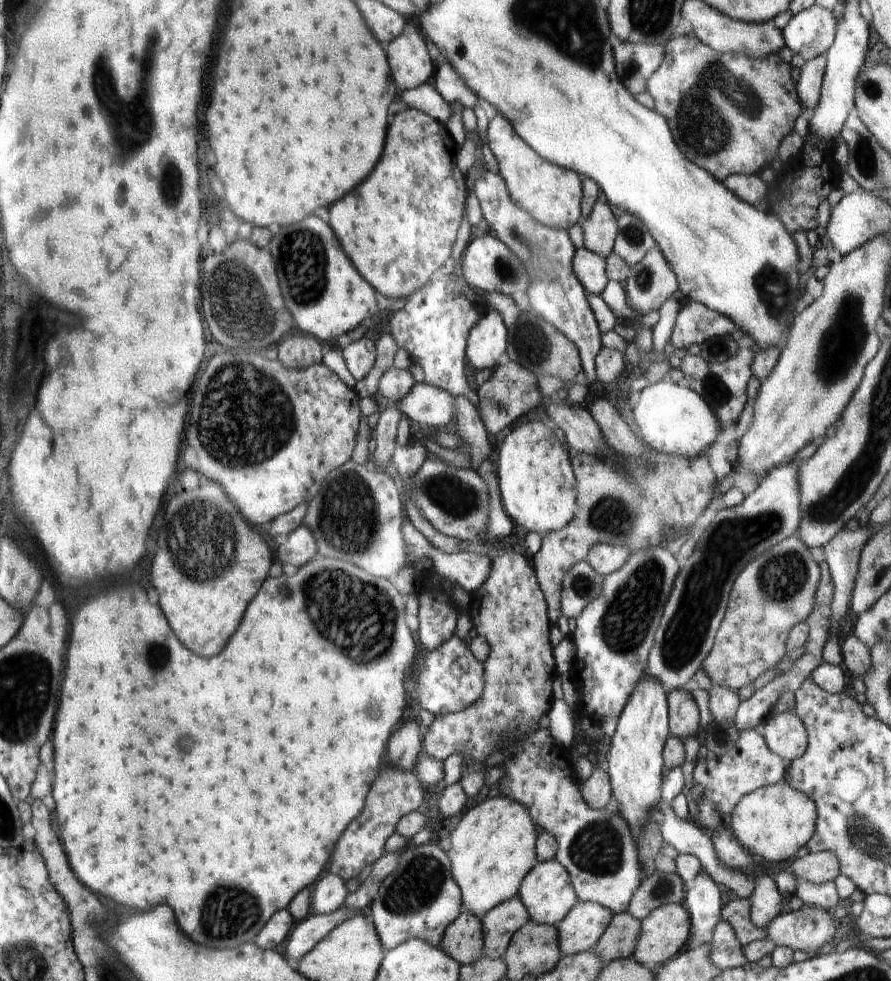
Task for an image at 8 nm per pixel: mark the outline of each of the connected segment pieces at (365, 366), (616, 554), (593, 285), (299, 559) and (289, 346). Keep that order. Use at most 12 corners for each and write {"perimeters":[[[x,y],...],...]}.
{"perimeters":[[[365,336],[339,349],[360,382],[375,366],[375,342]],[[594,545],[586,562],[601,577],[617,571],[629,547]],[[582,247],[572,259],[573,274],[588,295],[609,281],[605,258]],[[302,523],[284,544],[278,560],[285,568],[306,564],[317,552],[310,529]],[[295,330],[278,346],[285,367],[322,363],[318,339]]]}

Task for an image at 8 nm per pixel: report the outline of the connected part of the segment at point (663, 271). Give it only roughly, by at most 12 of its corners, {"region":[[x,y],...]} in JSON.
{"region":[[651,248],[624,282],[640,316],[678,290],[662,251]]}

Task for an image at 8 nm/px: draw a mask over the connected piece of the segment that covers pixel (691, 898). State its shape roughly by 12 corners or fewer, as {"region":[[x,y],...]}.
{"region":[[705,874],[686,890],[691,944],[721,921],[718,885]]}

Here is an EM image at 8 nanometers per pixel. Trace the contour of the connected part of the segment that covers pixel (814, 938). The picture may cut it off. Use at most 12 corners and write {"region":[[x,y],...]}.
{"region":[[785,908],[764,930],[775,946],[814,955],[833,942],[831,912]]}

